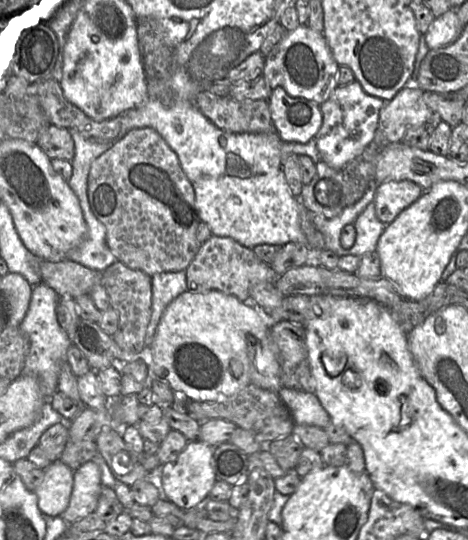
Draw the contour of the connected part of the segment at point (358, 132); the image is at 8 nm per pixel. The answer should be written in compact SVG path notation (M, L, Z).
M358 81L337 86L330 97L320 105L322 124L315 135L321 160L330 167L342 170L344 166L373 142L380 111L385 101L367 94Z

